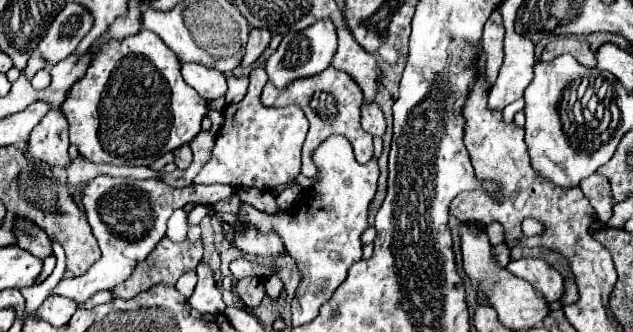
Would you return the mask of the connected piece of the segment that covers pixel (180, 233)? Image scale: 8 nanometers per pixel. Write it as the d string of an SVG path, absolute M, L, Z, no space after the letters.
M175 210L175 214L169 218L169 228L167 228L167 238L173 242L183 242L187 240L187 212L185 210Z

